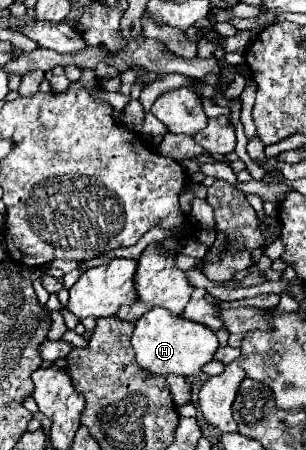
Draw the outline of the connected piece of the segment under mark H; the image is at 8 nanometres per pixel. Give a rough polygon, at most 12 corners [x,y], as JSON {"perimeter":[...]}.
{"perimeter":[[152,308],[134,324],[146,372],[196,376],[218,338],[202,324]]}

